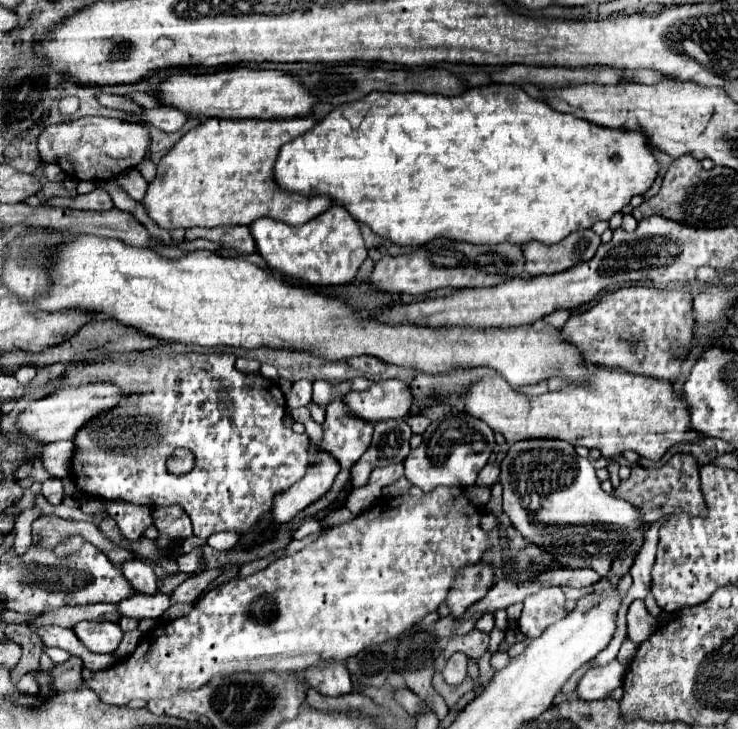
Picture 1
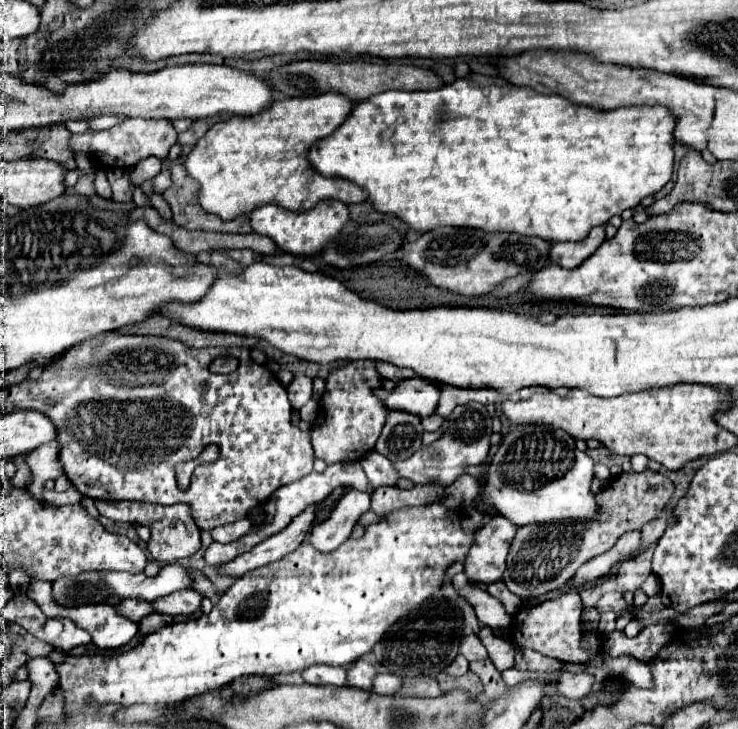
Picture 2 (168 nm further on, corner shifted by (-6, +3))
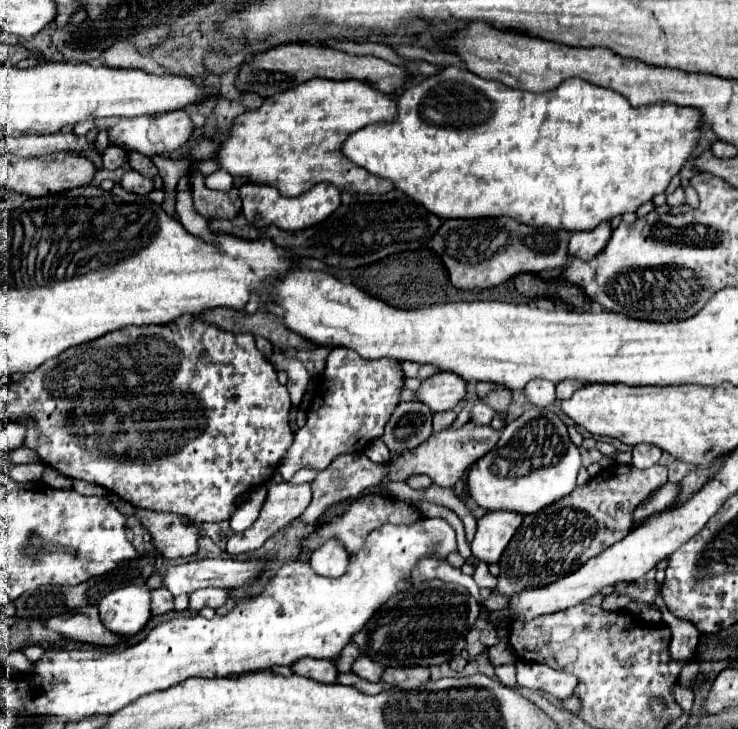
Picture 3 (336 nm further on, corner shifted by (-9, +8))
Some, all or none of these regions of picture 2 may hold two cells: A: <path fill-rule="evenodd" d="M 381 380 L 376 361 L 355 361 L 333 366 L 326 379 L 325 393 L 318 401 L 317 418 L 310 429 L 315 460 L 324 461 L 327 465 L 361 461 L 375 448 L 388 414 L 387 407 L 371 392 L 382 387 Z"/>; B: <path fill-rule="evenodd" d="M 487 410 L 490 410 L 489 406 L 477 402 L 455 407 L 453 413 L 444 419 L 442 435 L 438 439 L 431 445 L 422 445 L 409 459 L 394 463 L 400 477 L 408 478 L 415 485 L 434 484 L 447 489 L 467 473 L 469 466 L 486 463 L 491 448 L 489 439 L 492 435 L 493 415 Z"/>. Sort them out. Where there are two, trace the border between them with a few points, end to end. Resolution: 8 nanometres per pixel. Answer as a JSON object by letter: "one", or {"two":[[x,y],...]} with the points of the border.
{"A":"one","B":"one"}

